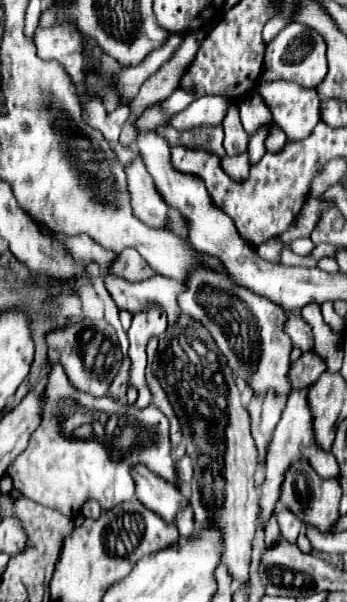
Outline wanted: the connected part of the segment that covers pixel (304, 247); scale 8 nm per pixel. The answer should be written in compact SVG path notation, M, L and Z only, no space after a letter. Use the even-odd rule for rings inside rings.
M301 237L301 239L295 239L295 241L289 243L289 249L291 249L293 253L297 253L297 255L309 255L313 247L315 247L315 245L313 245L313 241L311 241L309 237Z

